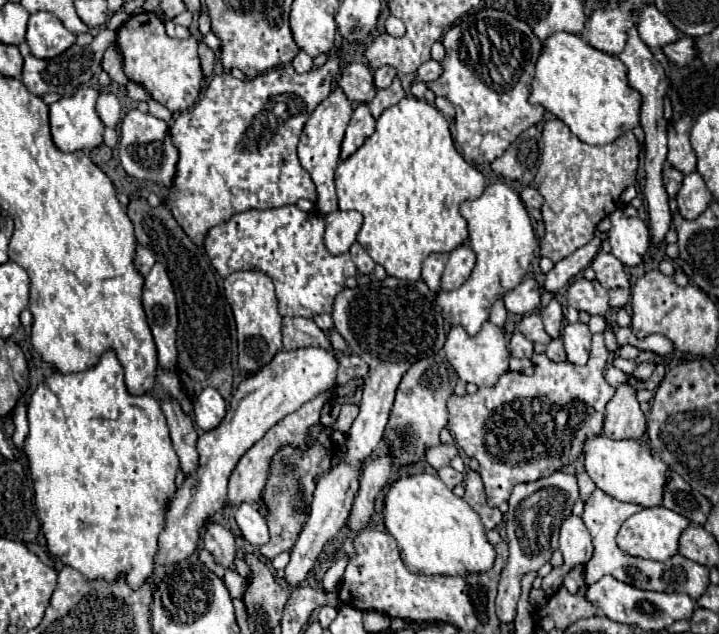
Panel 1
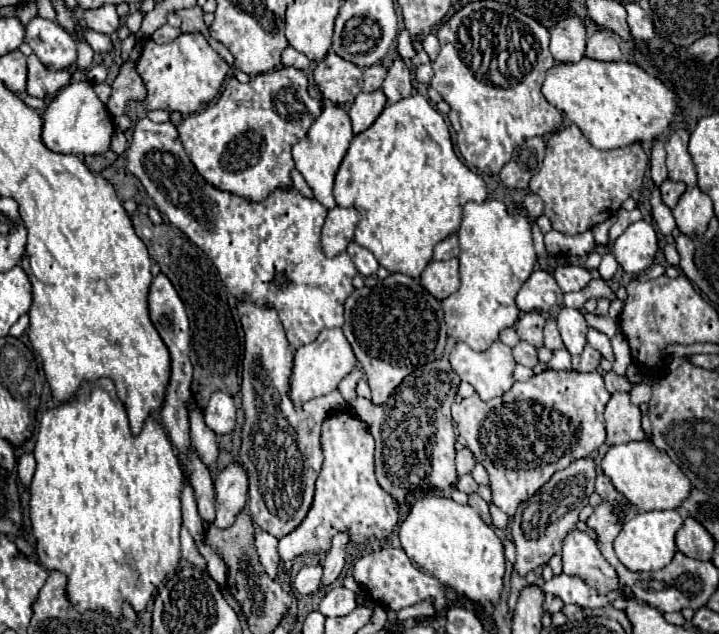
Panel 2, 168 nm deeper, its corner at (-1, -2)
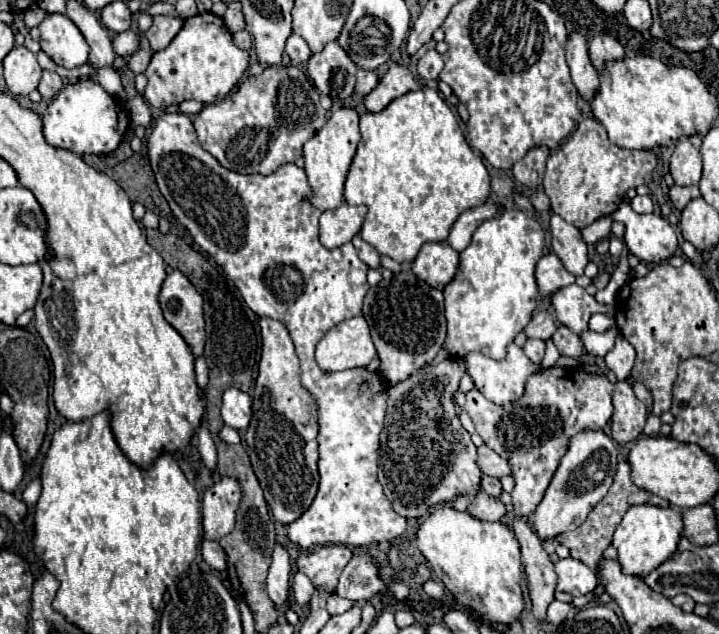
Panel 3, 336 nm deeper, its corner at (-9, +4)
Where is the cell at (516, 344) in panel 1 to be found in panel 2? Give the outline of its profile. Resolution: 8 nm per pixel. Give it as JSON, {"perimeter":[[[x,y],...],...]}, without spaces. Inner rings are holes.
{"perimeter":[[[518,342],[518,344],[512,348],[512,352],[514,352],[514,360],[516,360],[518,364],[522,364],[522,366],[532,368],[532,366],[538,362],[536,348],[530,346],[528,342]]]}

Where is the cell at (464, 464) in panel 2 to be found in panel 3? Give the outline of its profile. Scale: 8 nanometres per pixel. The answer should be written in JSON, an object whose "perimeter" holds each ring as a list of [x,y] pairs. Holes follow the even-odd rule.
{"perimeter":[[[480,446],[478,448],[478,466],[484,474],[488,476],[510,476],[510,464],[506,458],[502,458],[500,454],[496,454],[494,450],[490,450],[488,446]]]}

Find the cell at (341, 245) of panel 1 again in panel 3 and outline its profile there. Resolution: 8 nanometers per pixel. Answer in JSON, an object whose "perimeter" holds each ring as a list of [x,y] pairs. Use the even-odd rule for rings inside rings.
{"perimeter":[[[342,204],[340,208],[326,210],[320,216],[320,242],[326,248],[338,248],[354,238],[354,234],[360,232],[364,216],[368,208],[366,206],[350,206]]]}

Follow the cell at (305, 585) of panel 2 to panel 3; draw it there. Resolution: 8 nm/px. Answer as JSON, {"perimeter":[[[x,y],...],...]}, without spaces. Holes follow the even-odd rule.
{"perimeter":[[[296,572],[294,578],[292,578],[292,592],[294,592],[294,600],[300,606],[308,606],[312,592],[314,592],[314,584],[302,572]]]}

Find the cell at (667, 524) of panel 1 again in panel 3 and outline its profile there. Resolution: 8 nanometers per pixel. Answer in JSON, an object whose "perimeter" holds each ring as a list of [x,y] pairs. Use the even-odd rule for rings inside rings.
{"perimeter":[[[632,506],[612,536],[612,546],[618,552],[618,562],[624,574],[644,578],[652,570],[656,570],[670,554],[674,554],[676,544],[682,532],[682,514],[676,508],[660,508],[660,506]]]}

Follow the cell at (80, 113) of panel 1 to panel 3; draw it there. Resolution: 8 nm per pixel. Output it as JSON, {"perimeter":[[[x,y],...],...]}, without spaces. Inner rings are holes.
{"perimeter":[[[92,80],[64,86],[42,114],[42,132],[50,146],[82,154],[110,154],[126,132],[126,110]]]}

